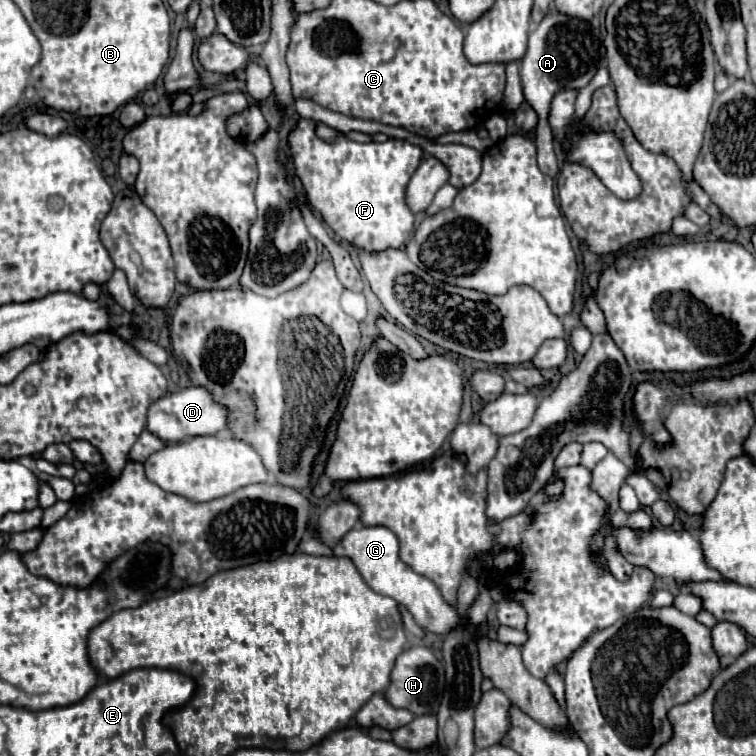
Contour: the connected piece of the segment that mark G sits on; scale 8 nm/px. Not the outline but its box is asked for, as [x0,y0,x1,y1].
[333,527,493,635]

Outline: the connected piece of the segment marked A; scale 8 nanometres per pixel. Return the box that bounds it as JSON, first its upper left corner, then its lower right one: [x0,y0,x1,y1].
[521,11,605,177]

